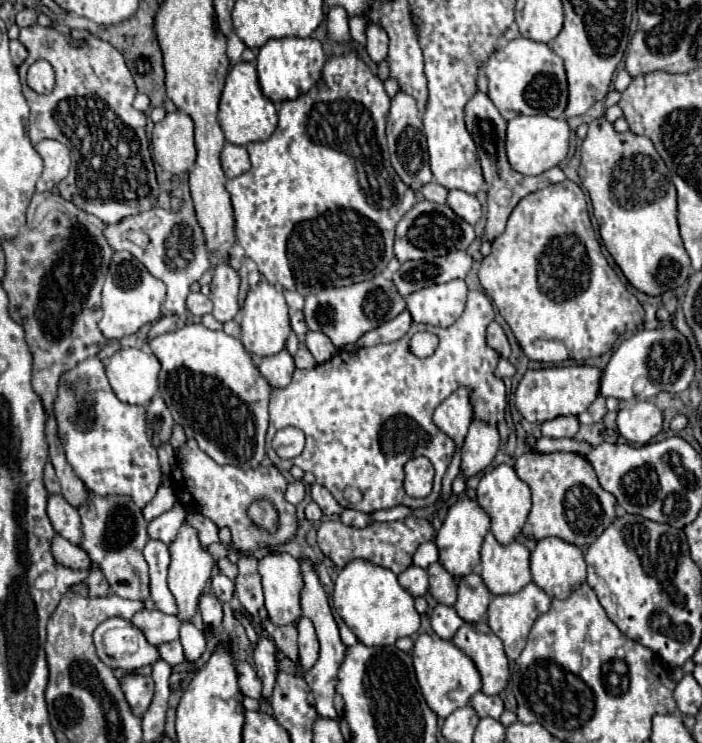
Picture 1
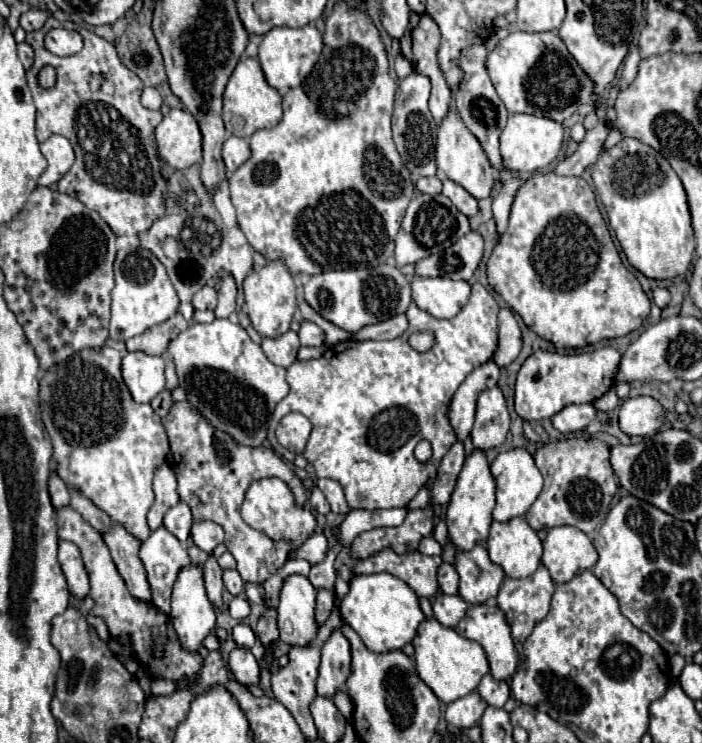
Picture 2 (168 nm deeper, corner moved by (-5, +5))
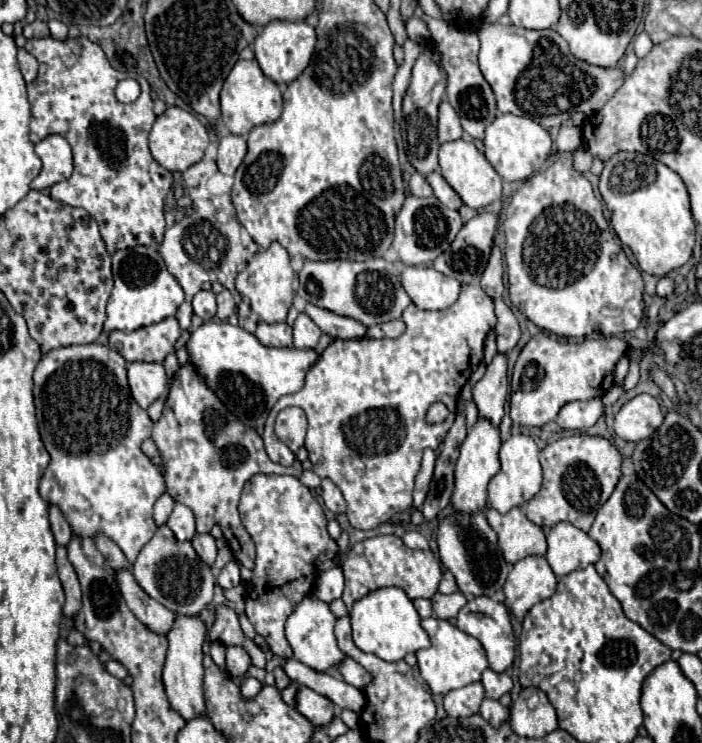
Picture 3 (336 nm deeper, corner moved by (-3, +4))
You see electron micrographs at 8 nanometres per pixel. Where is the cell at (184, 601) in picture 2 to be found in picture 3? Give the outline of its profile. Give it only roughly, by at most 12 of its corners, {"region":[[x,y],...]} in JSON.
{"region":[[201,615],[175,617],[163,683],[183,717],[205,713]]}

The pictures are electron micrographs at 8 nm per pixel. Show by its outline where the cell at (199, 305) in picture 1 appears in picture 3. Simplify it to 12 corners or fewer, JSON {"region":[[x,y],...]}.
{"region":[[199,291],[193,297],[193,311],[203,321],[215,317],[215,293]]}

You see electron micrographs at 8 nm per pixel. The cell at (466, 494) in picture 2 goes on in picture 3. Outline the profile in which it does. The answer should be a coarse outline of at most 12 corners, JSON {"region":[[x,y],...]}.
{"region":[[477,419],[461,445],[451,497],[457,513],[483,513],[499,473],[499,429]]}

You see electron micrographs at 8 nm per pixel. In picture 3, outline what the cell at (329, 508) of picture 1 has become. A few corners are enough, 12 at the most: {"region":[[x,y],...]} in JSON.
{"region":[[323,479],[321,497],[333,513],[345,513],[345,499],[331,479]]}

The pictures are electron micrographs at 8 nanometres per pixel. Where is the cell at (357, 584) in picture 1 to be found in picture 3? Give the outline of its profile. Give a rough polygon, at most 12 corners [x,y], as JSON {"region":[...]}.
{"region":[[381,587],[353,603],[355,645],[399,661],[429,645],[413,601]]}

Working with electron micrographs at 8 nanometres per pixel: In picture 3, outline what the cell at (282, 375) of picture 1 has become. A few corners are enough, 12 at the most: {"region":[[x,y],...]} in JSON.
{"region":[[259,321],[255,337],[267,347],[293,347],[287,323]]}

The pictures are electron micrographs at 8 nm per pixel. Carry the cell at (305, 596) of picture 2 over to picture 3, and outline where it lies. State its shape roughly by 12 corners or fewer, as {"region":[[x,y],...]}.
{"region":[[313,593],[285,623],[293,657],[333,673],[343,661],[329,605]]}

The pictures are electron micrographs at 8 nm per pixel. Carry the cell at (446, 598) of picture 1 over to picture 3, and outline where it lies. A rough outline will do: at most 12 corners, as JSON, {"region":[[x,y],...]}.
{"region":[[445,569],[439,593],[457,591],[455,577]]}

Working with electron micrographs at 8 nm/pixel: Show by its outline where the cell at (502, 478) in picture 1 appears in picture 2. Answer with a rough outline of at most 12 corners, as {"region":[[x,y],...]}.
{"region":[[527,448],[501,452],[493,520],[525,512],[543,488]]}

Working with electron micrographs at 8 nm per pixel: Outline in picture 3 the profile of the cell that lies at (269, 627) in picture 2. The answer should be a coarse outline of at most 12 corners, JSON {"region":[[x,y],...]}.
{"region":[[255,475],[239,513],[255,541],[245,611],[271,653],[337,543],[295,477]]}

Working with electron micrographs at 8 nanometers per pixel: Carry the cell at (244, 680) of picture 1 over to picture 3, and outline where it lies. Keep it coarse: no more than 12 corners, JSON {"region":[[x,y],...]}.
{"region":[[227,647],[227,671],[245,677],[251,657],[243,647]]}

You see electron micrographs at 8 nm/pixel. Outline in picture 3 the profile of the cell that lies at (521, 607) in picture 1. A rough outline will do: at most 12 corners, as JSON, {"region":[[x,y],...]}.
{"region":[[545,557],[517,561],[505,581],[505,607],[521,623],[553,595]]}

